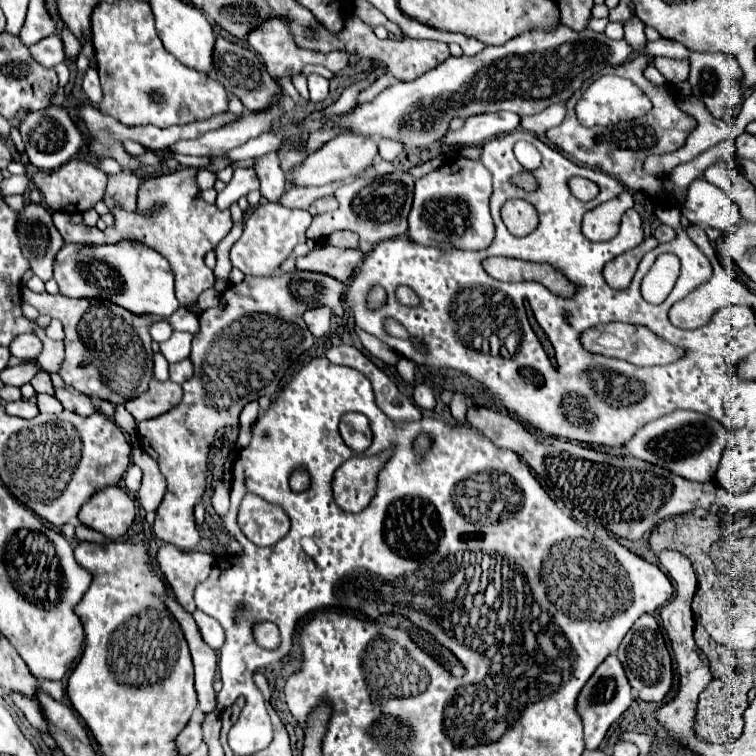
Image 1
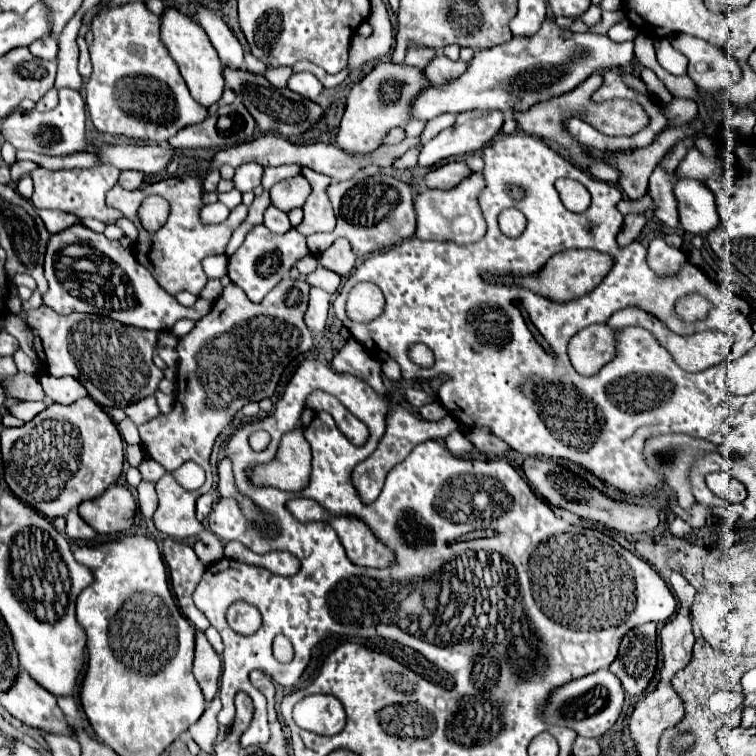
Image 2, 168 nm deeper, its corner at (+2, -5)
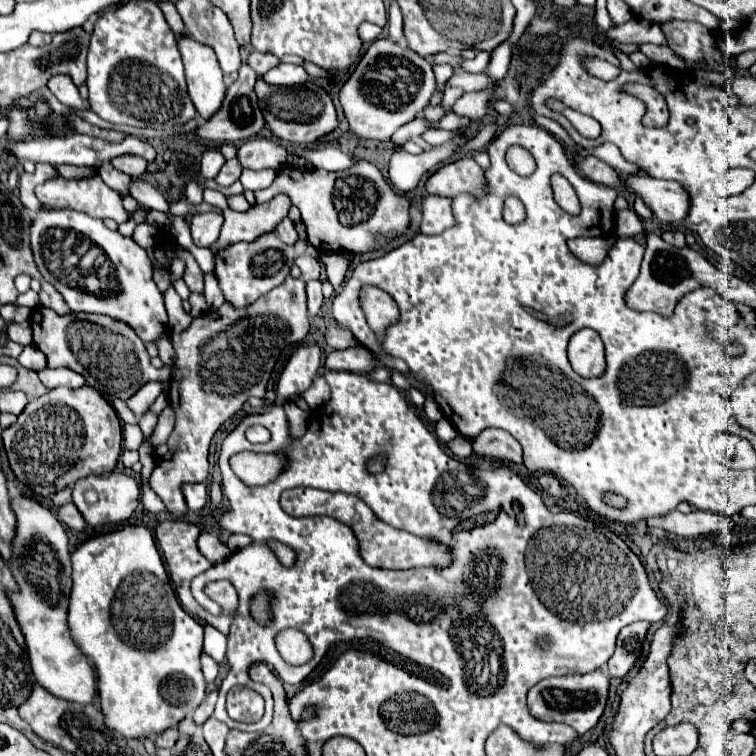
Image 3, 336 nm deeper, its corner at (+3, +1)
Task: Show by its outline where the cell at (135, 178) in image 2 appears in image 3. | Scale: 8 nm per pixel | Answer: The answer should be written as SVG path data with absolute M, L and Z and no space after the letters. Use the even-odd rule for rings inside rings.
M133 155L115 157L111 163L113 163L115 169L119 169L121 173L127 173L133 179L139 179L147 169L147 161L143 157L133 157Z

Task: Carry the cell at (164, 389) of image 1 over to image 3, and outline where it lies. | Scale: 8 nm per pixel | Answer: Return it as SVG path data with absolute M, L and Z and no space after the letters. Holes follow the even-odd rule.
M151 381L149 385L143 385L133 397L127 399L127 407L137 415L137 419L155 403L155 399L159 397L159 393L163 391L163 383Z

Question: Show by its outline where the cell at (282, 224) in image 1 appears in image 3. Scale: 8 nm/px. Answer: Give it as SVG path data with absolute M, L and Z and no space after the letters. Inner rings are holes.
M265 233L255 241L249 243L239 241L235 245L229 245L227 249L221 249L215 255L215 275L219 279L225 299L235 307L247 307L253 301L257 301L261 295L269 293L273 287L281 285L283 279L289 275L293 261L301 255L319 257L319 251L313 245L309 245L309 241L299 239L297 243L287 245L275 233Z

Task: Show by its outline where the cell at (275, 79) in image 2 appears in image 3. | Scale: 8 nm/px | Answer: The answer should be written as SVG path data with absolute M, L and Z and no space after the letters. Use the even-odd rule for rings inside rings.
M257 51L251 53L249 61L251 61L251 67L253 67L259 75L263 75L265 71L269 71L269 69L273 69L273 67L277 67L277 65L281 63L279 57L275 57L275 55L263 55L263 53L257 53Z

